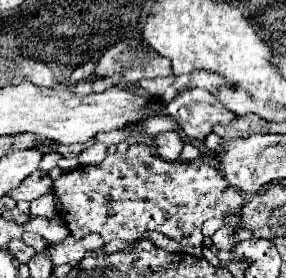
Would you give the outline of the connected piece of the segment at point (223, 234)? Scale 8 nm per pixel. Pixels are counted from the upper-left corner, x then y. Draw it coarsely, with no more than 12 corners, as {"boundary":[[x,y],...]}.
{"boundary":[[225,224],[212,236],[218,250],[230,251],[237,244],[233,227]]}

